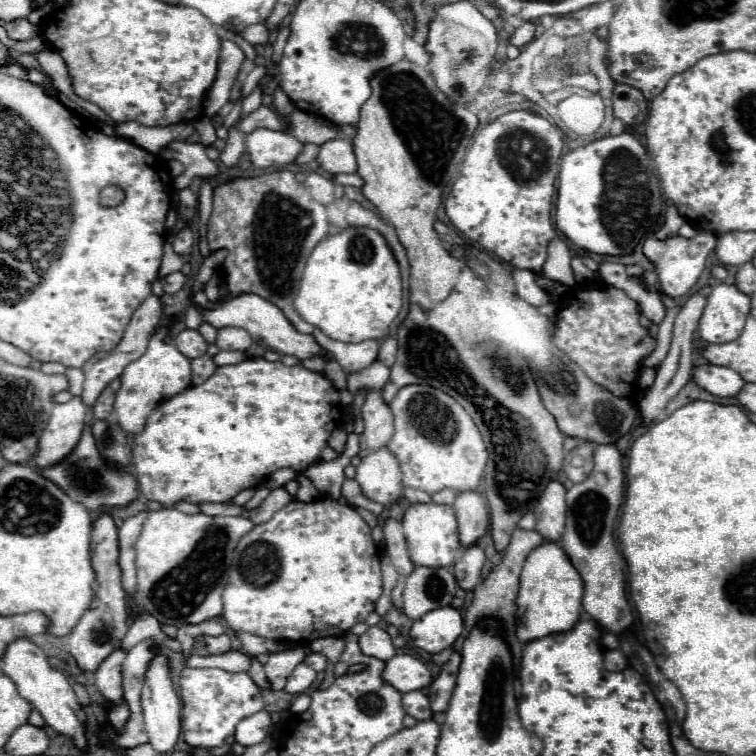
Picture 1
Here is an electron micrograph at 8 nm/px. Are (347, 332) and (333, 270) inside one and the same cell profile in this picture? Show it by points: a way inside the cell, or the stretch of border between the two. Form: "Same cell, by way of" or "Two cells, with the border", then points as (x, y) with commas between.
Same cell, by way of (346, 326), (343, 286)

